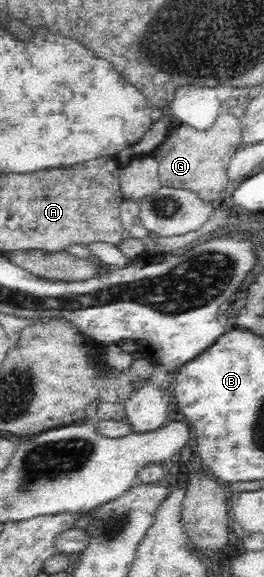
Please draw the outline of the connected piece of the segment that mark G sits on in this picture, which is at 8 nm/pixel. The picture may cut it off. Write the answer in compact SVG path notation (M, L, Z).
M222 111L213 121L213 125L206 130L198 130L186 123L178 124L178 119L170 114L169 124L167 127L167 135L163 145L159 146L157 151L151 153L158 162L159 183L173 189L184 189L192 191L197 198L201 199L204 204L215 203L222 198L223 187L225 187L225 176L228 164L232 159L232 155L236 152L237 143L241 139L241 126L239 119L235 116Z

